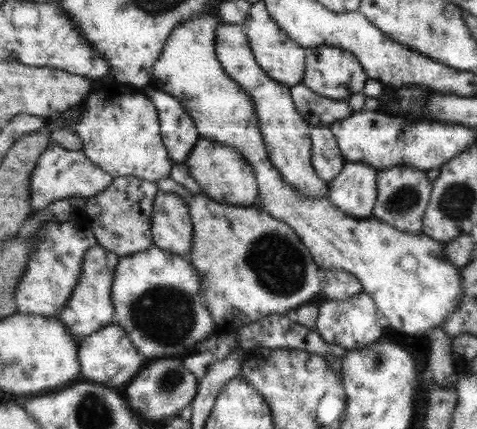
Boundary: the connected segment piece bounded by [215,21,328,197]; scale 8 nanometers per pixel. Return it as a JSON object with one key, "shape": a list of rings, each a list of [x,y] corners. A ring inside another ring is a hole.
{"shape":[[[220,21],[215,33],[216,56],[222,68],[224,68],[224,72],[228,74],[233,82],[236,82],[237,86],[240,86],[240,89],[244,90],[244,92],[252,98],[252,104],[256,106],[256,116],[258,116],[260,134],[262,134],[266,150],[269,152],[268,157],[270,157],[271,164],[282,173],[284,181],[288,181],[288,184],[296,187],[296,189],[304,193],[304,195],[308,195],[308,197],[328,196],[328,183],[322,182],[322,180],[316,176],[316,172],[314,172],[314,168],[312,168],[311,164],[312,142],[309,134],[311,125],[298,114],[291,97],[290,89],[272,80],[272,78],[258,66],[250,44],[248,44],[248,38],[246,34],[244,34],[243,25]]]}

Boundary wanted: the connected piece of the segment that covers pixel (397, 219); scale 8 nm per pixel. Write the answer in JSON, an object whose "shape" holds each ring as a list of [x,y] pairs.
{"shape":[[[390,166],[386,170],[380,170],[377,174],[377,199],[372,217],[404,234],[420,234],[432,189],[433,181],[426,176],[426,171],[416,170],[412,166]]]}

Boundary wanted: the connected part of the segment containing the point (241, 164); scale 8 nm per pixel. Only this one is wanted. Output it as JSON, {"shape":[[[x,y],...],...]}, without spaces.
{"shape":[[[199,137],[196,145],[186,157],[185,163],[188,166],[188,172],[192,174],[192,178],[200,184],[204,195],[214,202],[240,207],[258,203],[256,174],[238,150],[234,150],[230,146],[224,146],[220,142]]]}

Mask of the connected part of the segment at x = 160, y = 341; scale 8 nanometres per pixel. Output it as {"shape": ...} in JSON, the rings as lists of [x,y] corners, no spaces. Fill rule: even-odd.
{"shape":[[[152,245],[139,253],[121,256],[114,269],[111,302],[115,311],[114,323],[128,335],[138,354],[146,359],[175,358],[190,354],[193,347],[218,330],[216,322],[202,298],[202,282],[196,268],[185,256],[176,255]]]}

